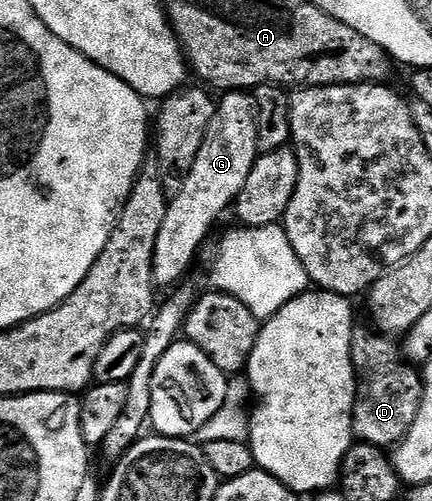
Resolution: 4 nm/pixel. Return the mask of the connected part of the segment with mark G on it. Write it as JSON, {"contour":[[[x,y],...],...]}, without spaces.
{"contour":[[[243,91],[224,92],[218,98],[209,131],[205,131],[201,151],[183,178],[178,193],[170,198],[165,223],[161,223],[153,259],[156,286],[175,287],[182,282],[179,280],[190,271],[211,228],[222,219],[223,212],[226,209],[228,212],[238,201],[241,187],[245,187],[245,179],[249,179],[260,152],[259,119],[254,100]]]}

